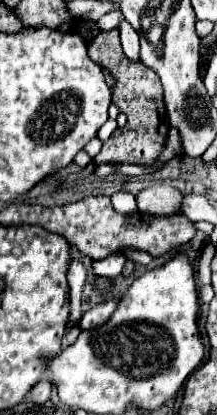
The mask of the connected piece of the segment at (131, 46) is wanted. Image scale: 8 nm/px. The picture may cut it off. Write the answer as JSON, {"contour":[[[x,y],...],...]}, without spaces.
{"contour":[[[123,20],[119,24],[119,32],[121,32],[121,44],[123,44],[125,56],[133,62],[139,62],[139,34],[137,34],[137,30],[127,20]]]}

